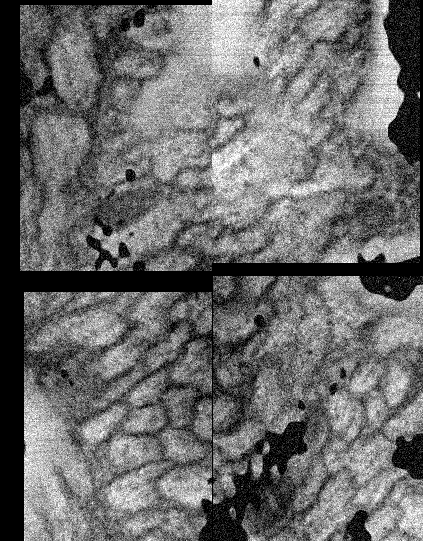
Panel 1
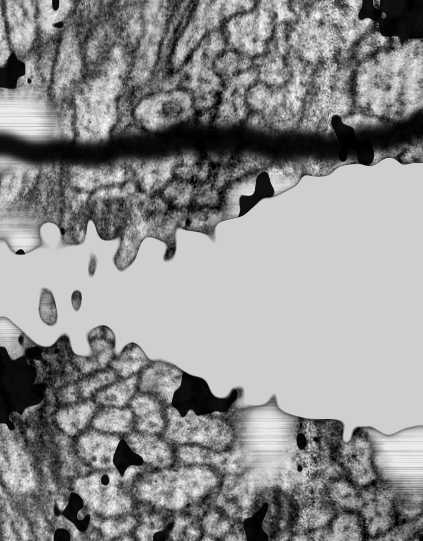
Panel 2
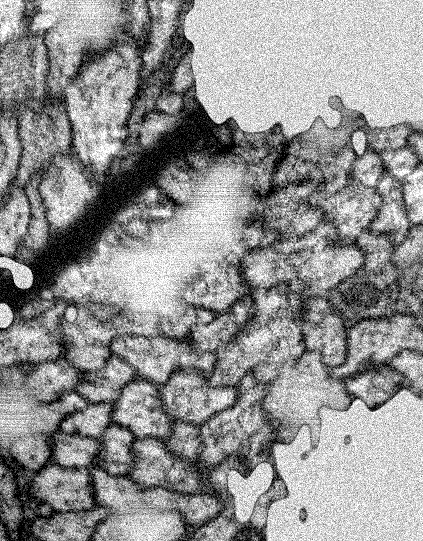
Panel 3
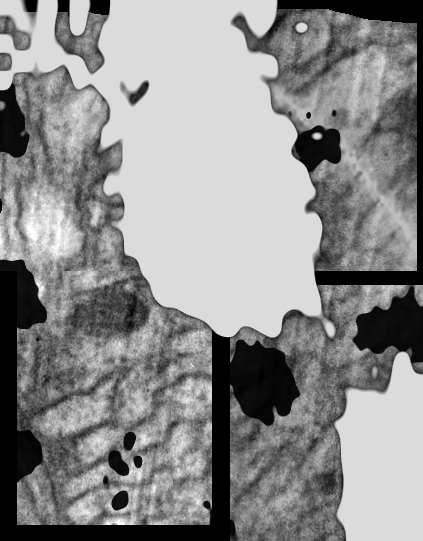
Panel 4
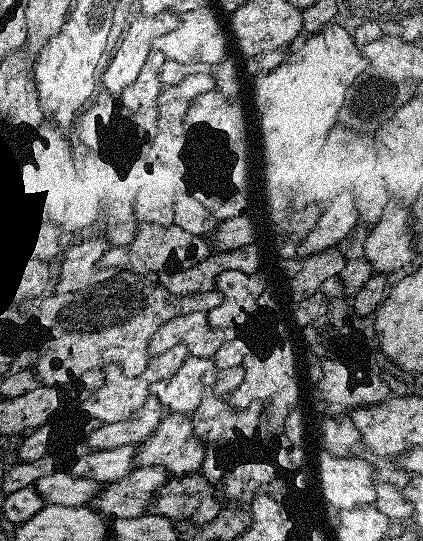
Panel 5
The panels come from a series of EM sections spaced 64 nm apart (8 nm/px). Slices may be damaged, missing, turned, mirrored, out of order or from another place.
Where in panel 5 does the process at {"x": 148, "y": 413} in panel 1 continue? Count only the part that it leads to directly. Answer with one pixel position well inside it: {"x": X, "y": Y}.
{"x": 61, "y": 490}

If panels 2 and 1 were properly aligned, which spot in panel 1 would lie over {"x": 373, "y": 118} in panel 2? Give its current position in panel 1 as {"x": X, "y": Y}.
{"x": 338, "y": 10}

